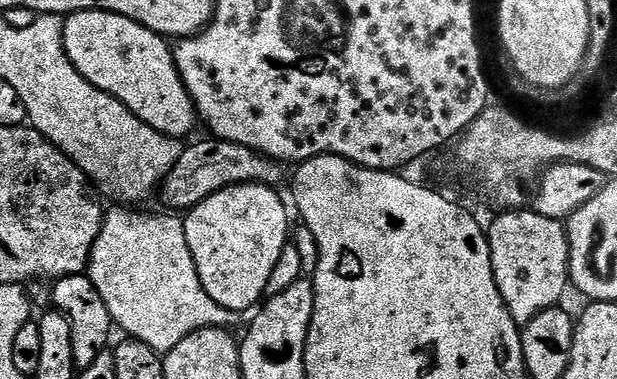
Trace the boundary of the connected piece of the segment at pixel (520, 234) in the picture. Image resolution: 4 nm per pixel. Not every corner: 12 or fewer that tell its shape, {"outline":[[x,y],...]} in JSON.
{"outline":[[531,208],[487,226],[498,291],[523,327],[569,286],[561,221]]}

